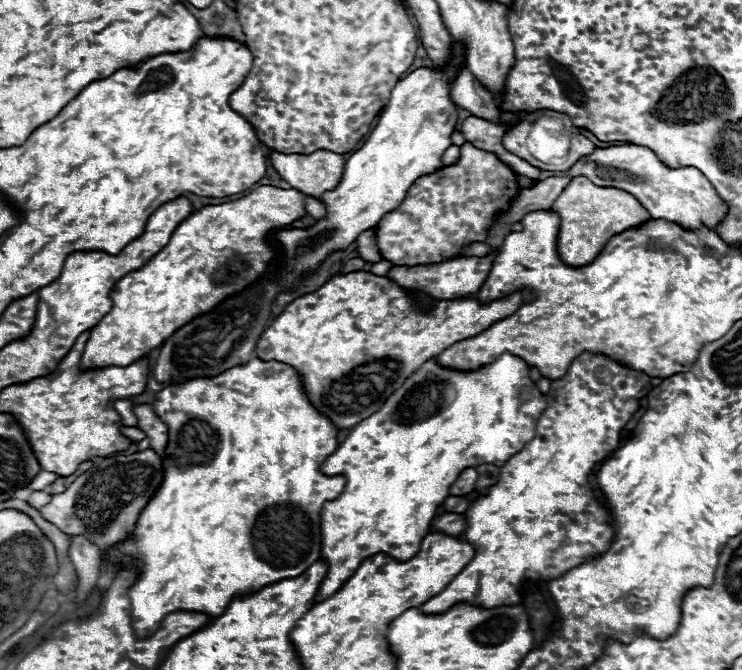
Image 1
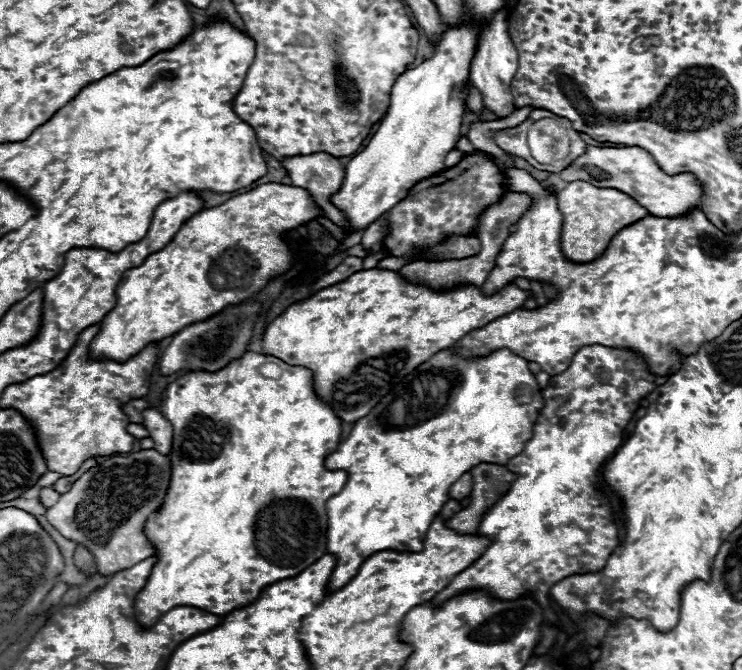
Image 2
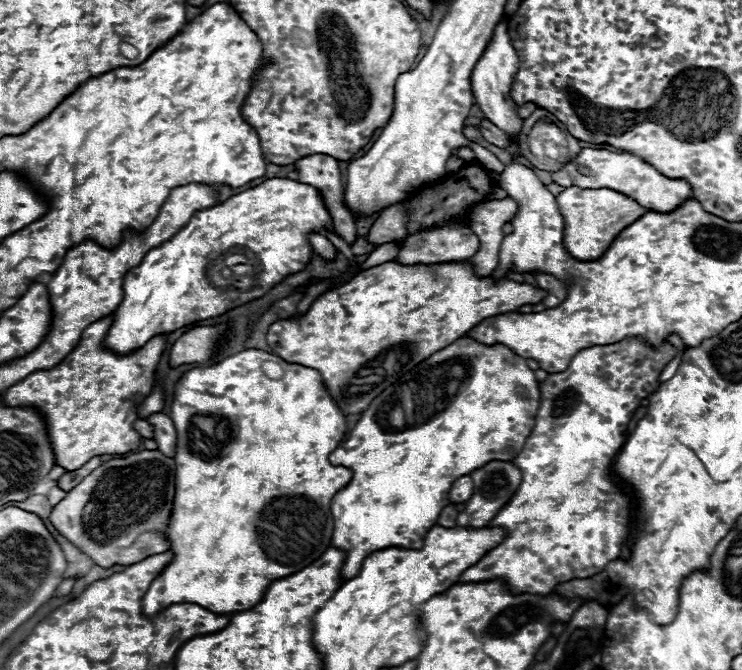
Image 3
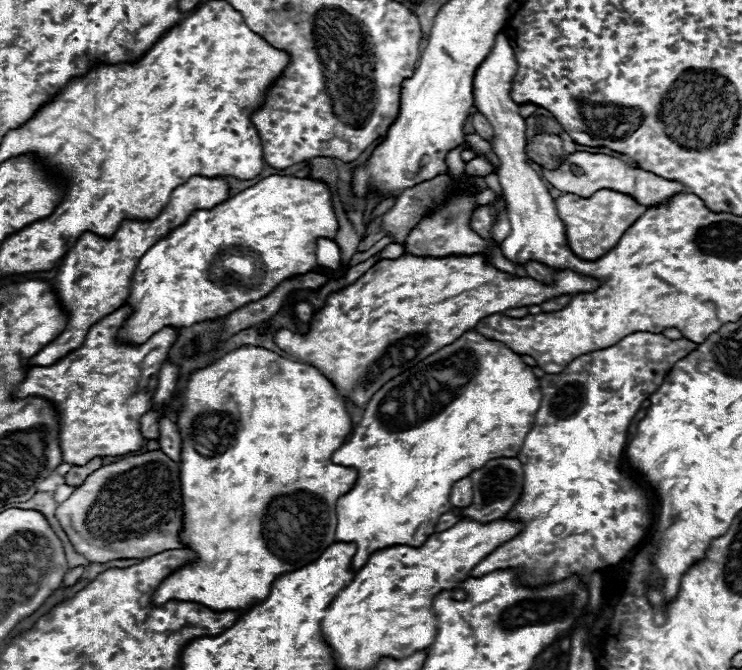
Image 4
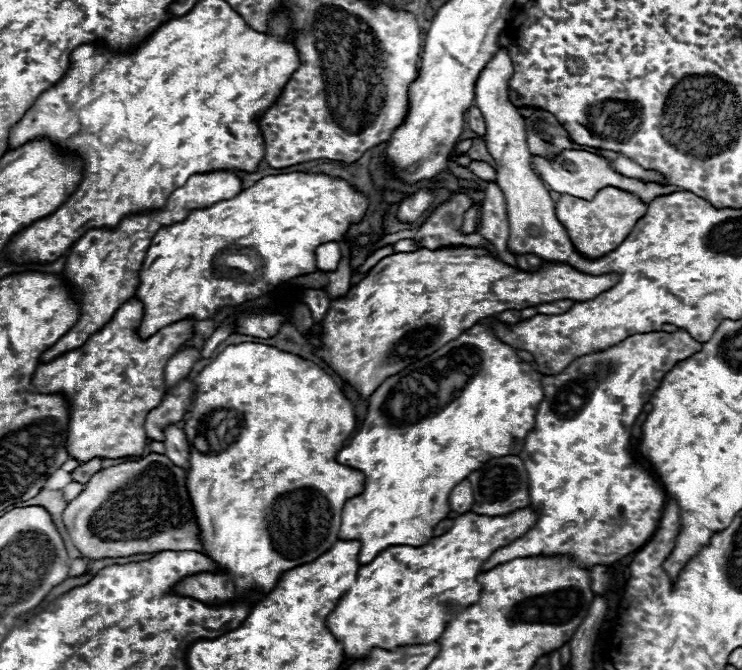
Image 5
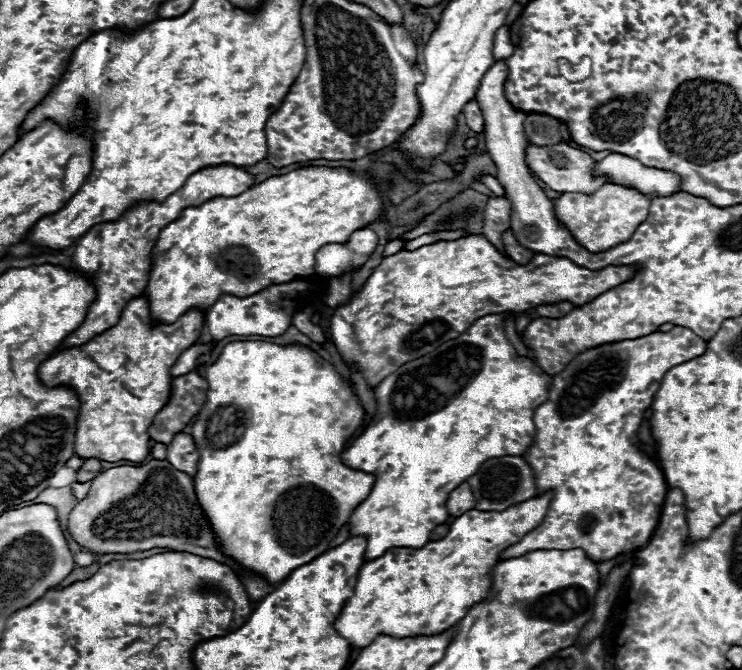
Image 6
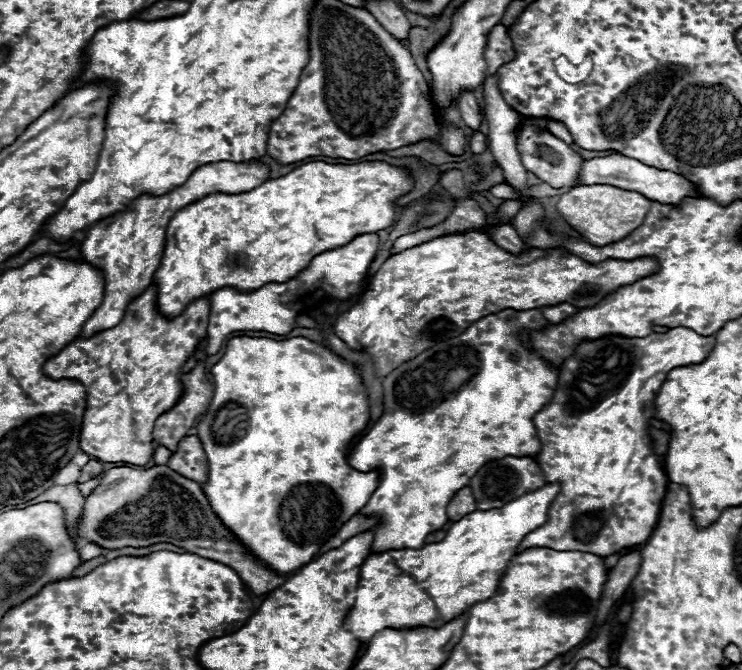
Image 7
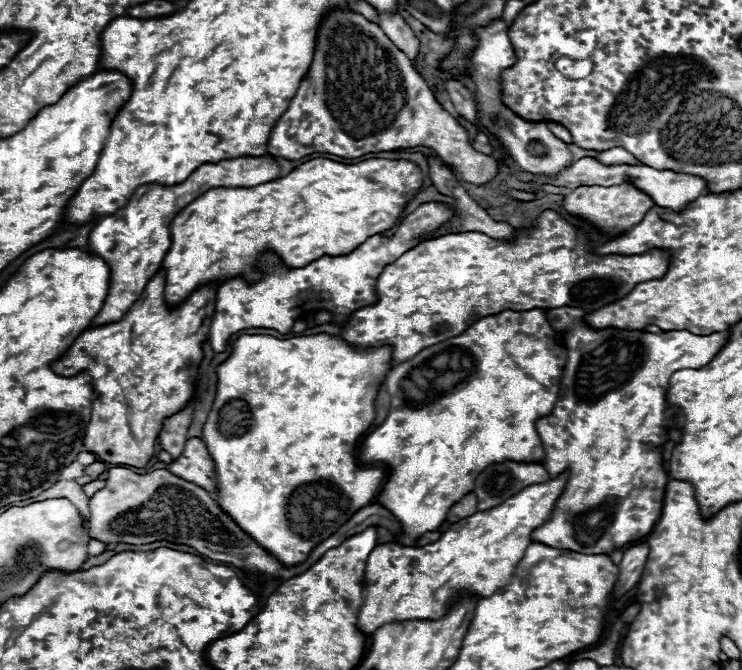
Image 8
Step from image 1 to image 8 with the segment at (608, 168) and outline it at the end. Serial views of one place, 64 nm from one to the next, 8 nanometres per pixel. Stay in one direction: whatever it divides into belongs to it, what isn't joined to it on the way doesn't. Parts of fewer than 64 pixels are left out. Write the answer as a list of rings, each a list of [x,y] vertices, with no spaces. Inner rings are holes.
[[[494,20],[488,28],[478,28],[476,36],[480,38],[480,44],[474,52],[474,72],[472,72],[472,82],[476,86],[476,102],[480,108],[480,120],[488,130],[500,138],[516,158],[518,166],[526,172],[532,172],[536,176],[558,176],[564,168],[570,168],[574,164],[572,152],[568,150],[568,144],[556,138],[544,122],[530,122],[520,118],[518,114],[510,112],[502,104],[502,88],[500,88],[500,72],[504,68],[510,68],[516,58],[514,58],[514,48],[508,38],[508,26],[504,20]]]

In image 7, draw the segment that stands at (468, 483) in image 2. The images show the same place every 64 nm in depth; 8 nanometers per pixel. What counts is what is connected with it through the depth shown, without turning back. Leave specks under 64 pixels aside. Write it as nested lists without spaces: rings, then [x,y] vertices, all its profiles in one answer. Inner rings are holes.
[[[464,486],[450,500],[450,504],[448,504],[448,518],[450,520],[460,520],[462,516],[466,516],[468,512],[474,512],[474,510],[476,510],[476,500],[472,496],[472,490],[468,486]]]

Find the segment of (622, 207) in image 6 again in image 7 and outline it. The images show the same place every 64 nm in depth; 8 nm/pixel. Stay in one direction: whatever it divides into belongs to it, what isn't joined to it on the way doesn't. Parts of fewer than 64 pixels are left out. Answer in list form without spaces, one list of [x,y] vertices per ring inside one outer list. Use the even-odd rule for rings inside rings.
[[[594,184],[594,186],[572,188],[564,196],[560,196],[556,210],[588,244],[602,248],[626,238],[634,228],[638,228],[644,222],[650,204],[652,202],[638,192],[620,190],[608,184]]]

